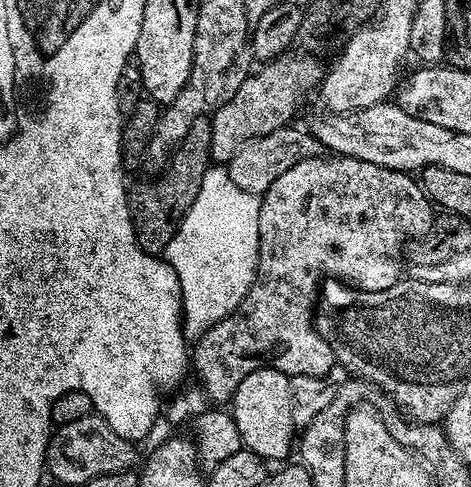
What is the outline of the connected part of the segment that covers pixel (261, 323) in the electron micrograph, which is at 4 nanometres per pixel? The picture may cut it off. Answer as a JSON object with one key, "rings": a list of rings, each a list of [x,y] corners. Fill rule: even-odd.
{"rings":[[[321,154],[299,160],[286,174],[278,174],[262,193],[260,201],[260,257],[256,281],[238,307],[195,341],[190,352],[194,376],[196,372],[205,397],[209,401],[217,400],[220,403],[217,405],[227,405],[239,383],[259,368],[273,368],[289,377],[325,376],[325,369],[331,364],[331,353],[309,327],[311,318],[308,317],[308,305],[312,303],[312,291],[318,286],[316,279],[320,272],[344,272],[343,279],[361,292],[393,288],[402,279],[402,249],[409,241],[425,236],[432,228],[433,219],[434,205],[428,193],[409,173],[374,166],[374,162]]]}

